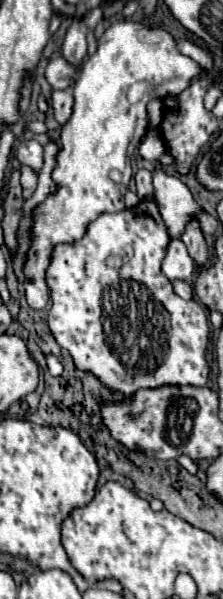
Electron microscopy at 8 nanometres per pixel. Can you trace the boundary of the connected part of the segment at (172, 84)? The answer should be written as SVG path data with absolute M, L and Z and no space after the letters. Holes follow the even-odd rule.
M118 21L98 39L96 53L86 59L72 87L74 111L72 117L62 125L60 151L52 171L56 191L50 193L32 213L30 247L22 267L24 293L32 309L44 309L50 301L46 269L52 261L54 247L82 239L88 223L92 223L92 219L104 211L124 209L124 193L128 189L128 181L132 179L128 145L134 139L140 143L140 137L146 133L146 101L184 91L198 73L198 63L180 55L172 35L164 29L146 29L144 23ZM138 81L148 83L144 103L130 103L126 99L128 89ZM112 171L120 173L120 181L110 177Z

